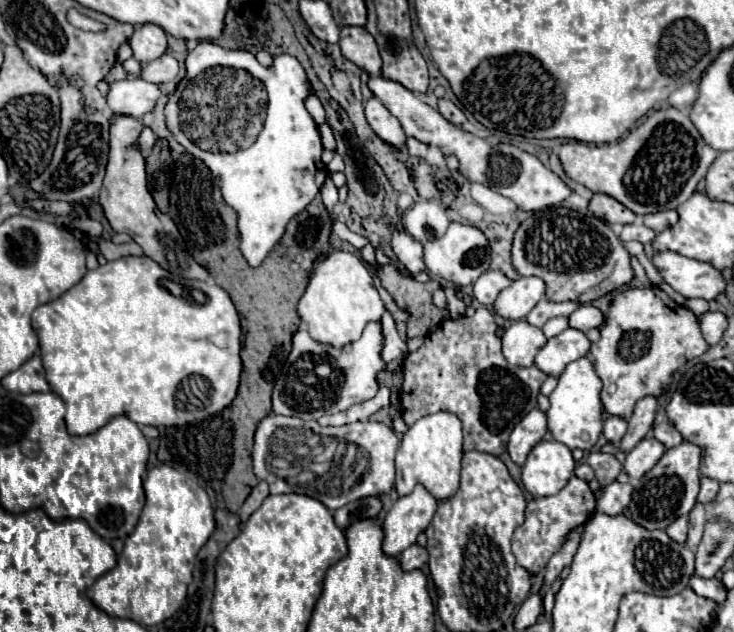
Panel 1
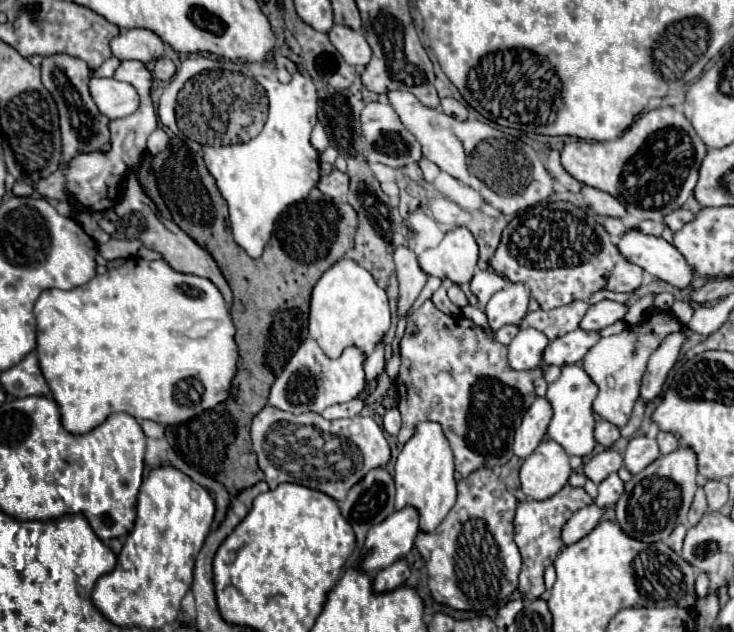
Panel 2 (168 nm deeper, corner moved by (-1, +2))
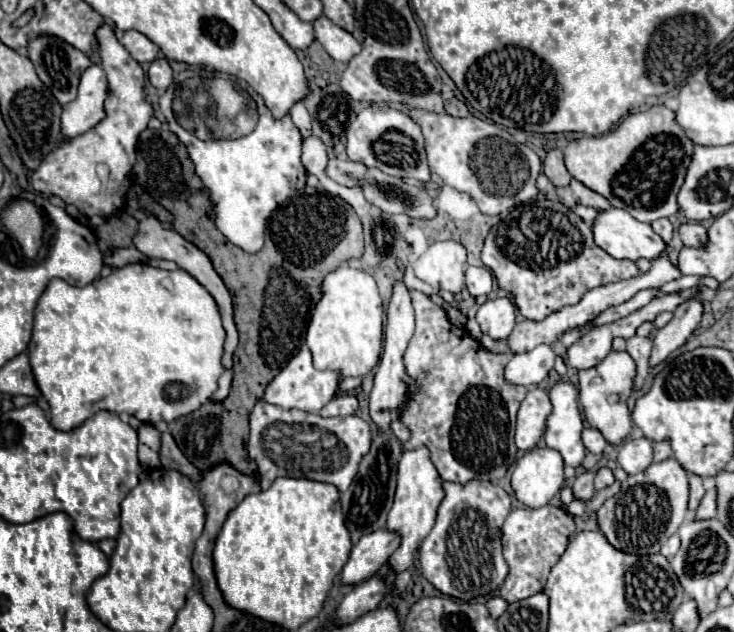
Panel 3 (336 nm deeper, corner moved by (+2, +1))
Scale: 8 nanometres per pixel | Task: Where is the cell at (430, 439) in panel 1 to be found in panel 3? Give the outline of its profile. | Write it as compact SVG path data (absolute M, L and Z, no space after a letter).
M425 448L405 450L401 456L401 462L399 462L395 502L393 502L393 508L389 510L389 518L387 518L387 530L397 532L401 536L401 544L399 544L397 552L393 552L391 558L387 560L387 566L391 572L399 574L399 572L415 566L417 556L419 556L417 550L433 528L433 522L437 516L437 506L441 504L441 498L443 498L441 478L429 458L429 450L425 450Z

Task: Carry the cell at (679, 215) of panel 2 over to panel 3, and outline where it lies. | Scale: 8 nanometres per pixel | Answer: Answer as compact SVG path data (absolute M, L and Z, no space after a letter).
M687 222L679 228L681 240L685 246L693 246L693 248L701 248L707 244L707 230L697 224L697 222Z

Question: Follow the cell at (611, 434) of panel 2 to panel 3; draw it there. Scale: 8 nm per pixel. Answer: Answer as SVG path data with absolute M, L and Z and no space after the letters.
M585 428L585 430L581 432L581 440L583 440L585 450L589 450L591 454L601 454L603 448L607 446L605 438L601 436L601 432L599 432L599 430L593 430L593 428Z

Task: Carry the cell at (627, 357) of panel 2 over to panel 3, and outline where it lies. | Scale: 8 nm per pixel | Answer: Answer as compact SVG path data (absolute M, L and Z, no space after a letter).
M611 352L599 366L579 372L579 404L583 408L585 420L613 446L619 446L629 436L633 426L631 412L625 402L633 390L633 378L635 362L627 352Z

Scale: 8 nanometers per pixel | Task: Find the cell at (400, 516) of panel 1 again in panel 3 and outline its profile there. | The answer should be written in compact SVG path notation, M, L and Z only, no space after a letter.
M385 528L361 536L359 542L353 546L347 564L341 570L341 584L355 586L371 578L381 566L385 566L389 556L397 550L399 542L401 538Z

